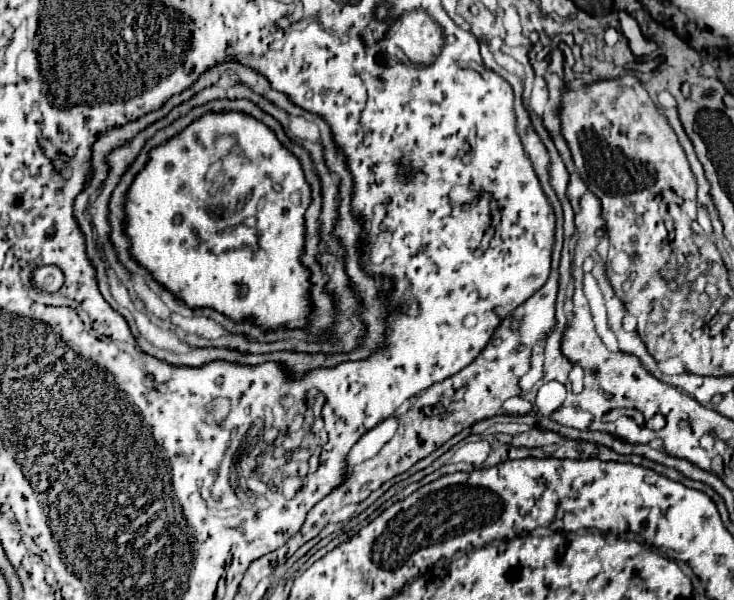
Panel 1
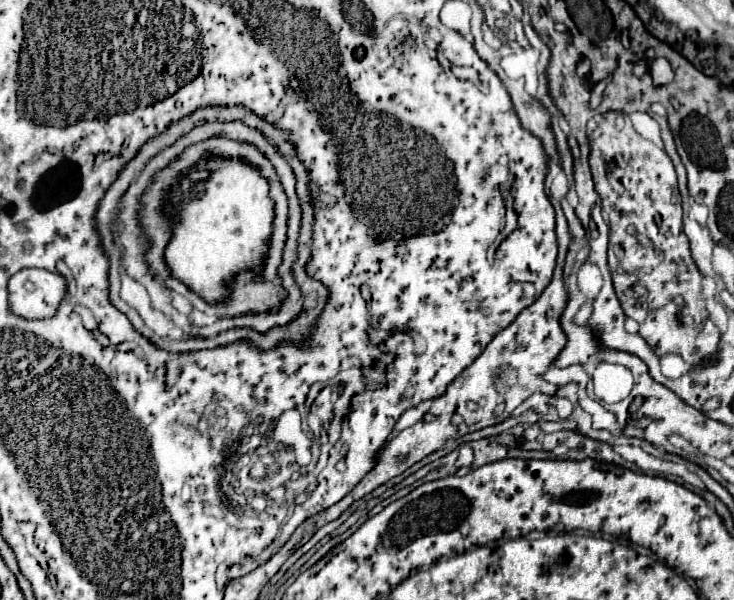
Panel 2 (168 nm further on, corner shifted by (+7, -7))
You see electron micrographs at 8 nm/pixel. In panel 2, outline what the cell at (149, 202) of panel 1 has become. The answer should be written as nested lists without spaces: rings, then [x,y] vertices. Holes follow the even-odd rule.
[[[211,157],[203,167],[211,169],[213,175],[205,183],[181,183],[179,191],[173,195],[179,201],[179,207],[167,209],[167,213],[177,213],[173,221],[173,239],[167,245],[165,257],[175,277],[179,277],[187,287],[191,287],[197,295],[201,295],[209,303],[223,301],[229,293],[227,283],[235,273],[241,269],[259,269],[263,263],[263,255],[267,251],[267,241],[271,235],[271,221],[273,221],[273,201],[269,199],[269,185],[259,177],[259,169],[251,167],[239,159],[217,159]]]

